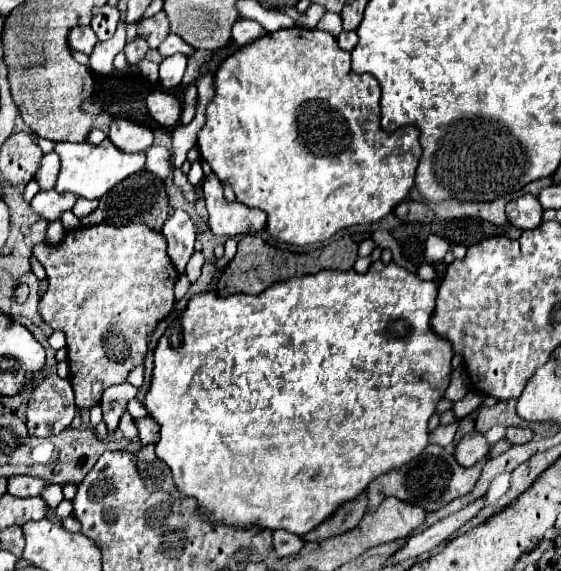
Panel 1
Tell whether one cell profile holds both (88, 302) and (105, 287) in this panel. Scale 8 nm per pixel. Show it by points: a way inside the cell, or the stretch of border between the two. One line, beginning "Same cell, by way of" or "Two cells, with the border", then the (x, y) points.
Same cell, by way of (101, 300)

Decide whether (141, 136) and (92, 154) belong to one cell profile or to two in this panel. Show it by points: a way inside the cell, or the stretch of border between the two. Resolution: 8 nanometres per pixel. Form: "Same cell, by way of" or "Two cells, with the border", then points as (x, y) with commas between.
Two cells, with the border (108, 138), (114, 144), (114, 147), (122, 151), (122, 153), (134, 154), (145, 152)

